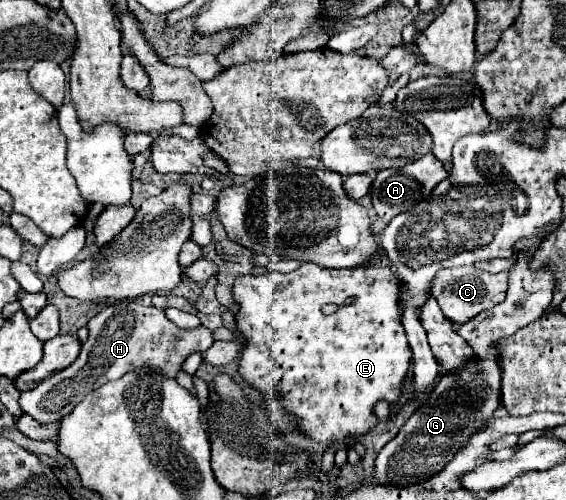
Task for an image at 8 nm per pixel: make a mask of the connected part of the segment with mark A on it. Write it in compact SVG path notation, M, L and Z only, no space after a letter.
M427 153L421 159L417 159L413 163L407 163L405 167L379 171L377 177L375 177L375 181L373 181L373 185L371 185L371 201L373 201L373 207L375 207L377 215L383 221L389 221L395 215L399 215L401 211L407 211L417 201L427 199L431 195L433 187L437 183L441 183L447 175L449 173L443 169L443 163L433 153Z

